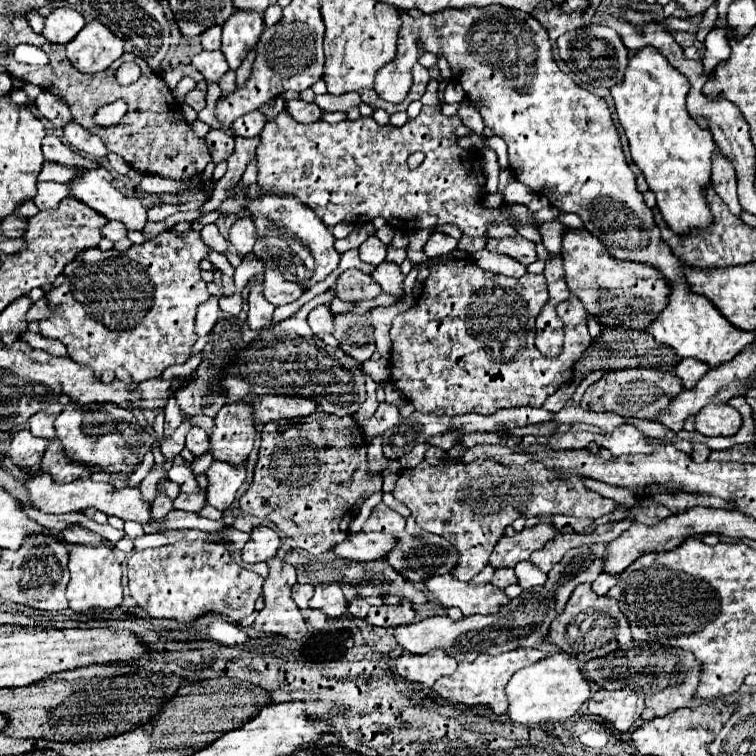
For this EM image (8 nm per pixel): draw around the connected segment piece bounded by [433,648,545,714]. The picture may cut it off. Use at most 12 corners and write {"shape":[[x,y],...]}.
{"shape":[[535,648],[481,654],[439,678],[433,694],[449,704],[507,712],[505,686],[543,660]]}

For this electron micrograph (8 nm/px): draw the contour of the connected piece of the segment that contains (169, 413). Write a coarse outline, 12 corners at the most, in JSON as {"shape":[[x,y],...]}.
{"shape":[[177,400],[165,406],[165,438],[183,422]]}

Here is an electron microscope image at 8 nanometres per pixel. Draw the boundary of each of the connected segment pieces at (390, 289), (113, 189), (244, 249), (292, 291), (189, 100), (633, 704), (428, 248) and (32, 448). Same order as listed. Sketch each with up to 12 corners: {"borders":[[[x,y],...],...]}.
{"borders":[[[383,262],[371,274],[385,294],[403,296],[399,266]],[[107,168],[83,170],[71,194],[127,230],[147,208]],[[251,218],[231,226],[231,244],[245,256],[257,242]],[[265,270],[265,298],[275,306],[295,302],[303,288]],[[195,88],[187,94],[185,104],[195,112],[205,108],[205,90]],[[599,690],[587,702],[619,734],[641,718],[643,692]],[[435,232],[425,254],[437,258],[457,248],[457,240],[449,234]],[[15,432],[5,456],[35,474],[49,442]]]}

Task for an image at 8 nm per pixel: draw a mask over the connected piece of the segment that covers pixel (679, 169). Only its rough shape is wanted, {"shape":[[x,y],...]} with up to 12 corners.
{"shape":[[655,48],[611,88],[631,158],[677,236],[713,216],[715,142]]}

